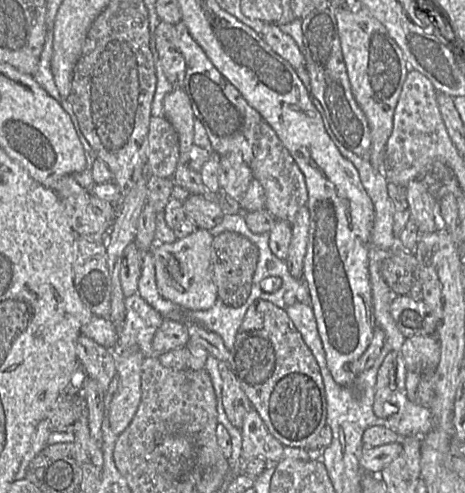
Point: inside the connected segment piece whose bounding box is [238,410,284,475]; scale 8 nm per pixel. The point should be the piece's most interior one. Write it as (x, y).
(257, 442)

